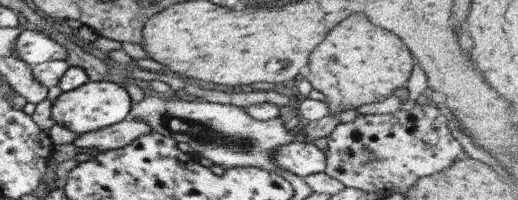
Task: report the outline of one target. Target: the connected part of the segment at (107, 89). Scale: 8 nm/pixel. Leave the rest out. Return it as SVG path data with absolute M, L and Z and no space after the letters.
M90 80L76 89L62 92L52 106L52 117L55 123L68 127L76 134L96 131L128 119L132 104L130 98L121 84Z

